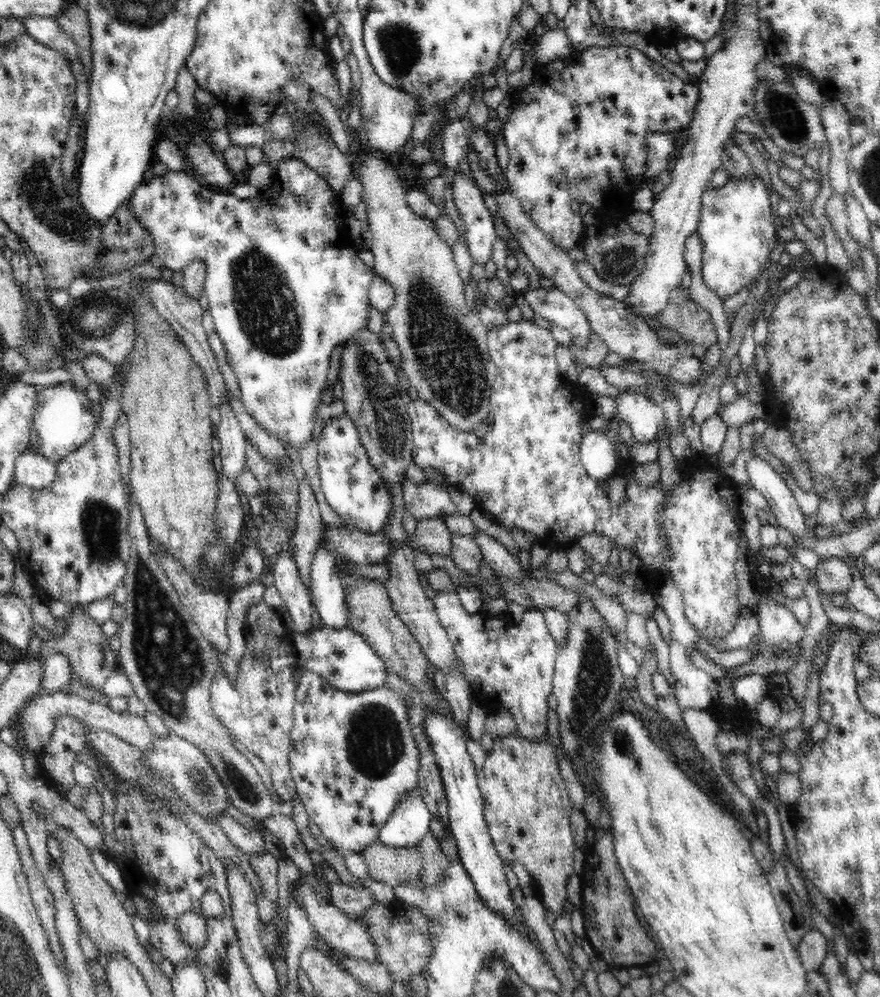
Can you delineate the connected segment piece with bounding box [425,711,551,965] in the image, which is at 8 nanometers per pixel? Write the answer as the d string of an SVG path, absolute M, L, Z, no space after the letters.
M429 714L426 716L426 733L430 737L430 743L436 756L436 763L439 765L440 774L443 777L443 785L445 795L448 801L448 812L450 821L451 834L457 842L458 858L460 858L463 867L467 869L467 873L471 877L476 886L476 890L482 901L498 916L502 917L513 928L518 935L528 939L528 941L538 944L538 949L542 951L546 963L551 965L547 952L543 948L543 944L536 934L532 933L532 929L528 927L523 913L520 913L520 907L516 894L510 889L504 875L505 865L494 848L492 837L485 821L483 803L481 800L481 792L479 780L477 779L477 770L470 754L464 735L460 734L453 722L444 719L438 714Z

